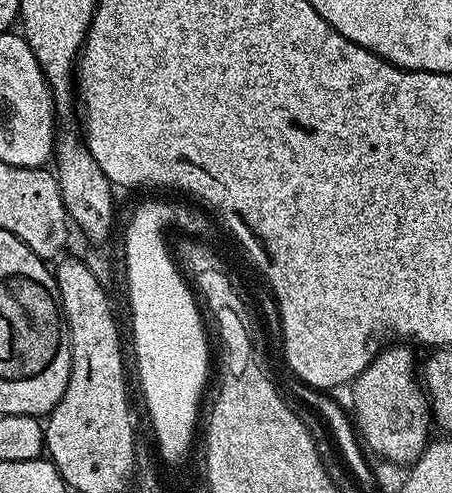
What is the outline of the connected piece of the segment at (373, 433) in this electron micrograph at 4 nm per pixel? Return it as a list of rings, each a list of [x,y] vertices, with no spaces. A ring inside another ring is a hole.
[[[386,345],[352,384],[353,418],[365,446],[394,463],[413,464],[431,442],[432,412],[420,371],[414,368],[414,355],[406,345]]]

